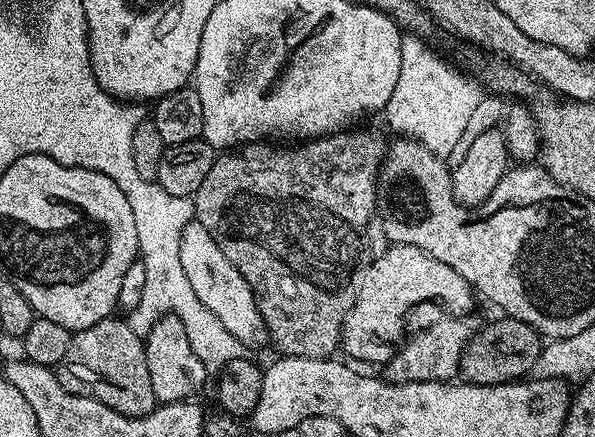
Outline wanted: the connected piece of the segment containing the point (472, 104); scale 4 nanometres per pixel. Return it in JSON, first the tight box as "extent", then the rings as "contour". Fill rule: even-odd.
{"extent":[382,43,482,159],"contour":[[[428,43],[420,44],[424,45],[404,45],[398,49],[394,95],[390,95],[382,113],[388,116],[388,125],[396,135],[417,141],[426,151],[447,159],[462,131],[466,131],[470,114],[478,108],[482,89],[460,77],[459,71],[451,69]]]}

